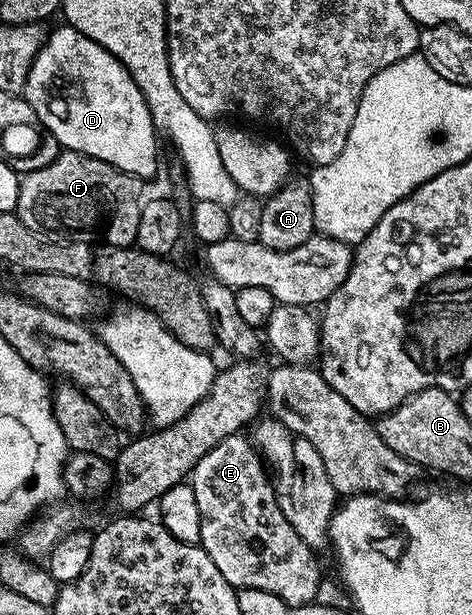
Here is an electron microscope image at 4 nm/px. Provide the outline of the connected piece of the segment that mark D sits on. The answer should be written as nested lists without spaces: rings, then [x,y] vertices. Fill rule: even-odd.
[[[66,23],[59,24],[53,34],[44,38],[37,58],[33,60],[31,71],[25,80],[23,96],[33,108],[36,120],[46,125],[61,146],[83,155],[91,155],[95,159],[103,159],[103,163],[111,163],[119,171],[128,173],[130,178],[153,177],[157,173],[157,136],[159,130],[149,115],[149,106],[144,100],[137,99],[134,105],[117,105],[129,89],[134,88],[132,77],[128,72],[109,73],[102,79],[101,85],[85,85],[85,69],[89,69],[97,61],[98,45]]]

